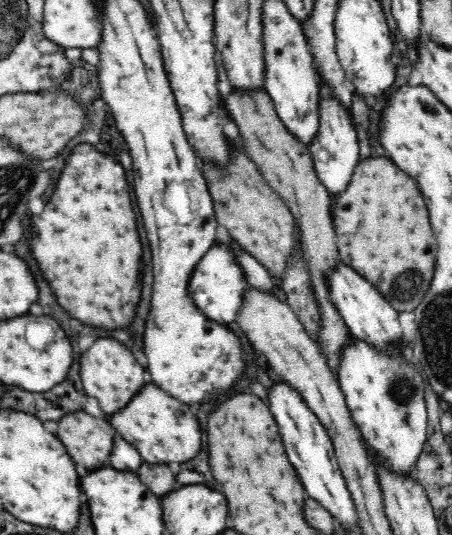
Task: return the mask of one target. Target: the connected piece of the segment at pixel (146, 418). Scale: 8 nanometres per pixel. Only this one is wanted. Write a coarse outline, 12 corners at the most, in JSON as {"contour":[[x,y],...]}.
{"contour":[[154,385],[110,421],[148,463],[202,449],[188,405]]}

